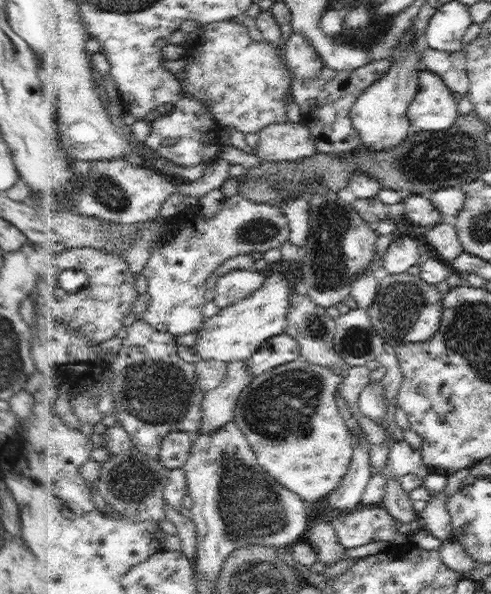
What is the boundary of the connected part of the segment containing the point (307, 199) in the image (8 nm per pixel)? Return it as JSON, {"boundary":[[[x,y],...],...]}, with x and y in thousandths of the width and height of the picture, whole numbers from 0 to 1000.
{"boundary":[[[623,323],[617,330],[582,337],[574,345],[595,380],[591,406],[613,419],[625,414],[625,404],[633,397],[633,330],[637,327]]]}

